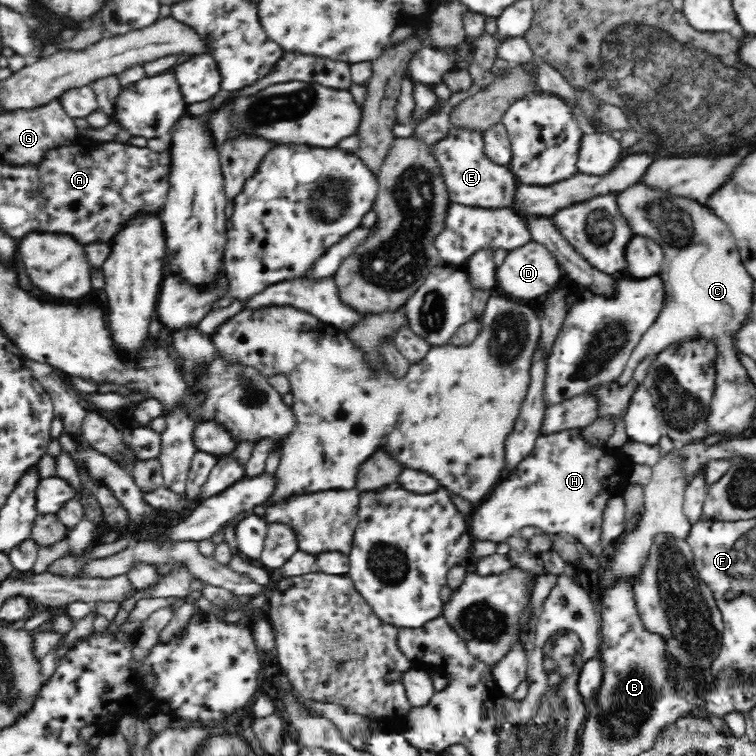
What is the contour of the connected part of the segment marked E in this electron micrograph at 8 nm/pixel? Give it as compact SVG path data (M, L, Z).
M451 127L448 134L431 146L434 157L438 159L446 187L450 192L450 200L458 204L486 209L509 208L518 182L508 167L502 167L484 155L484 141L478 130L456 129Z

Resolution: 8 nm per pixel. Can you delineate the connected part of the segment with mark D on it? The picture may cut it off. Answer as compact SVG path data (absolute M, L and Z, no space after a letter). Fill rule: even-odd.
M532 241L520 248L508 251L508 256L500 268L494 270L494 280L496 283L495 291L500 296L510 296L512 298L536 298L546 292L554 291L558 284L562 283L564 278L560 274L561 266L554 260L554 256L540 244Z

